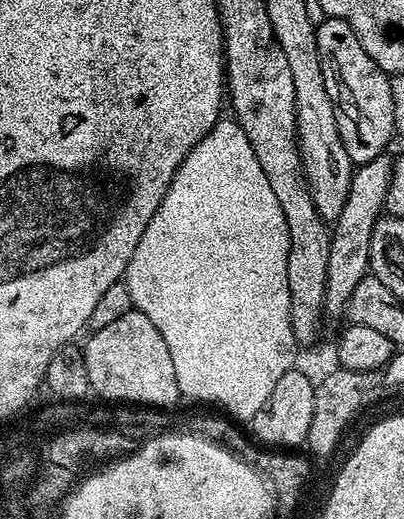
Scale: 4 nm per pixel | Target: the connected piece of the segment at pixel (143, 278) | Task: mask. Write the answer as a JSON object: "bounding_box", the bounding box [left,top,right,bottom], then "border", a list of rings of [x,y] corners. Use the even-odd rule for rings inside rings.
{"bounding_box":[125,119,297,423],"border":[[[220,119],[177,167],[165,191],[165,199],[161,199],[161,207],[153,211],[153,219],[149,219],[149,227],[145,227],[145,235],[141,235],[133,251],[133,259],[129,259],[125,274],[125,283],[129,287],[132,306],[138,312],[149,315],[153,327],[161,331],[161,339],[165,339],[165,347],[169,347],[169,355],[173,359],[173,371],[177,371],[177,387],[184,398],[192,397],[195,401],[208,401],[211,404],[208,406],[218,407],[236,422],[249,423],[253,415],[261,411],[265,399],[269,399],[273,387],[277,387],[277,382],[281,380],[281,375],[285,375],[285,371],[289,371],[296,364],[297,346],[293,327],[289,323],[290,246],[285,211],[281,211],[281,203],[277,203],[277,195],[273,195],[273,187],[269,187],[269,179],[265,179],[265,171],[261,169],[261,164],[257,161],[245,131],[234,119],[228,121]]]}

